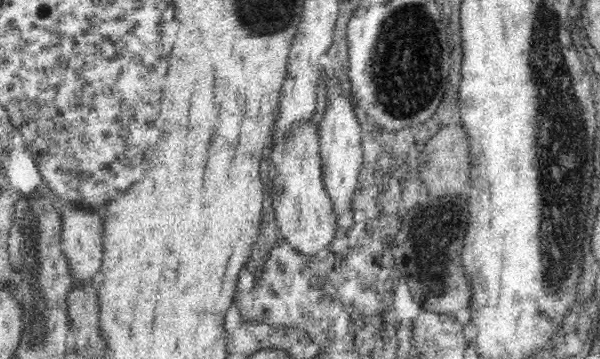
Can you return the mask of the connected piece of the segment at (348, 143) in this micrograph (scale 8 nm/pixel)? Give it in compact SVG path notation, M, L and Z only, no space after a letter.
M337 77L328 78L327 109L318 127L325 190L332 198L333 209L337 218L351 209L353 190L356 189L363 161L361 128L357 111L353 108L353 102L349 102L345 92L338 86L338 81L339 78Z

